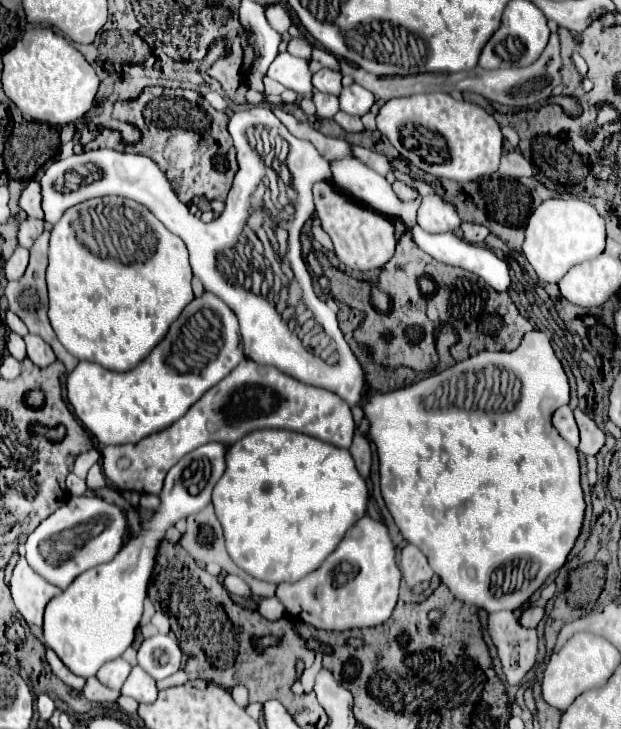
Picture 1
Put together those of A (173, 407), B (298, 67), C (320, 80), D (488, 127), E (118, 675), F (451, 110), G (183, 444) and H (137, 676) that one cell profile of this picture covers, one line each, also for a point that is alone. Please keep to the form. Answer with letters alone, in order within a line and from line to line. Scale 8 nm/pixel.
A
B
C
D F
E
G
H

